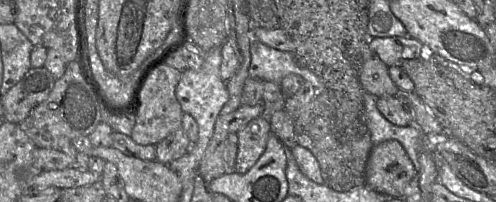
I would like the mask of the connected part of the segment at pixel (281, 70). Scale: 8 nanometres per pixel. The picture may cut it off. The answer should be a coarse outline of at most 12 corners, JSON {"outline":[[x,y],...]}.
{"outline":[[250,42],[249,76],[279,85],[296,74],[318,92],[320,79],[292,53]]}

